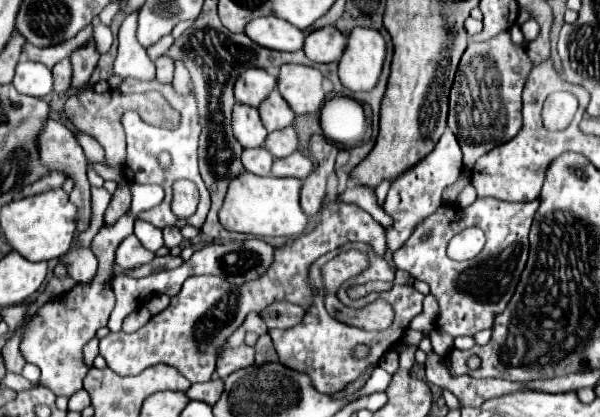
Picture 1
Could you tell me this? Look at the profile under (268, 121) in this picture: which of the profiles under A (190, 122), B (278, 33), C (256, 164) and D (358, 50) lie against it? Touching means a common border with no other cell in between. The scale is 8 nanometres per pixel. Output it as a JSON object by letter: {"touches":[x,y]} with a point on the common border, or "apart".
{"A":"apart","B":"apart","C":"apart","D":"apart"}

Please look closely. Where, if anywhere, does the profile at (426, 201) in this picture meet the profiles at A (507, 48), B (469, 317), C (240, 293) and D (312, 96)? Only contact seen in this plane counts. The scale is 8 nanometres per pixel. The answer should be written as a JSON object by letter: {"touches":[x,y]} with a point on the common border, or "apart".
{"A":{"touches":[458,145]},"B":{"touches":[416,226]},"C":{"touches":[385,238]},"D":"apart"}

